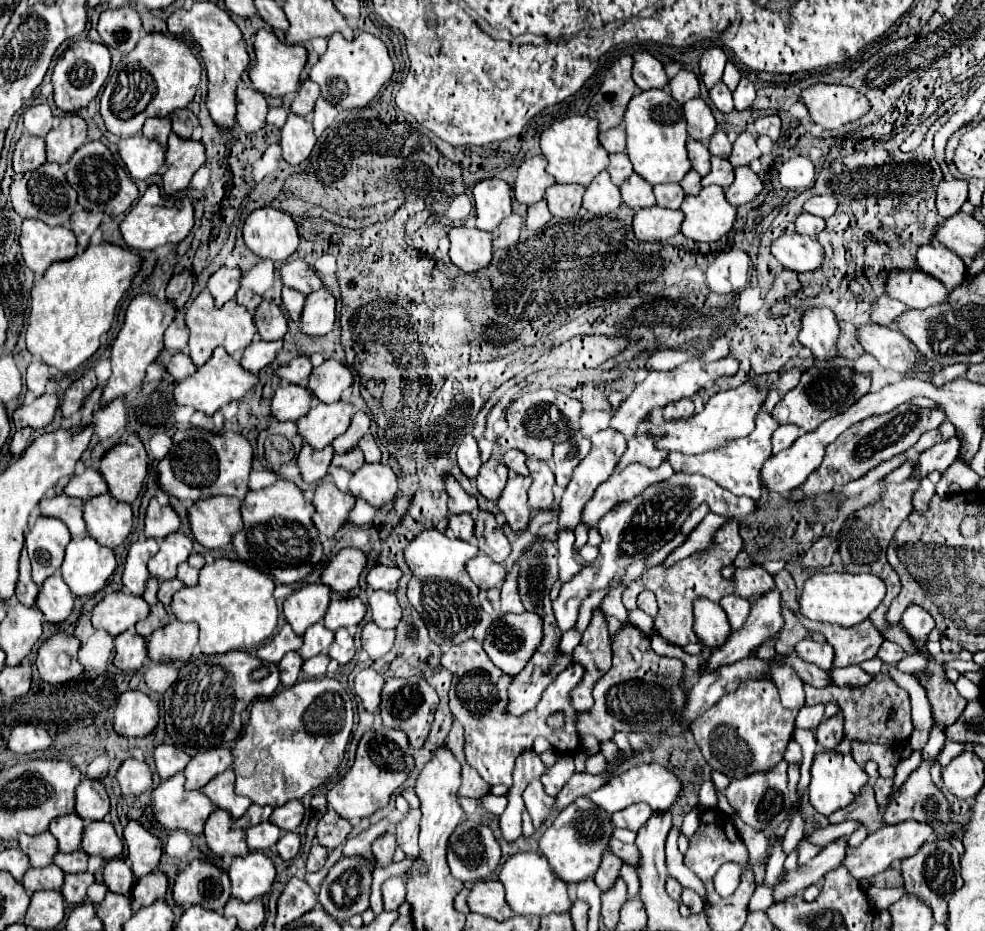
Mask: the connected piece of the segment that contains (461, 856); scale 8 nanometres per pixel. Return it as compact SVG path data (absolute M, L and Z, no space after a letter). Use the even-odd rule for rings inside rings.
M464 820L450 836L448 866L462 882L486 880L500 864L500 846L488 826Z

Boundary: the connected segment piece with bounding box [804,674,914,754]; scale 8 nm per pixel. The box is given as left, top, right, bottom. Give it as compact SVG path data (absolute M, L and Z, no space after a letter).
M876 674L870 684L862 688L836 688L836 686L826 686L826 688L812 688L804 686L806 690L806 700L832 700L840 706L844 714L844 738L836 746L836 752L852 752L852 742L874 742L874 744L884 744L898 748L902 746L914 732L914 724L910 718L910 696L906 690L896 686L896 682L886 676L886 674Z

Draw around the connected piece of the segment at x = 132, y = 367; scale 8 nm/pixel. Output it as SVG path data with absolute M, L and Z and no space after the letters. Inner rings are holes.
M138 294L128 310L126 310L126 318L124 318L124 326L116 336L116 342L112 346L112 376L108 378L108 384L104 388L102 394L102 404L106 406L108 402L112 402L114 398L124 398L126 394L138 390L144 384L146 378L146 368L152 360L156 360L158 352L162 350L162 336L166 332L166 328L170 326L170 322L174 320L174 306L170 302L162 302L158 304L154 296L150 294Z

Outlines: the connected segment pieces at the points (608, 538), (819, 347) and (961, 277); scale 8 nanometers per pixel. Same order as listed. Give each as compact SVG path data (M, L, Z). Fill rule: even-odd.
M676 474L672 476L672 480L668 480L668 484L654 484L652 488L648 488L648 492L642 492L640 496L612 508L612 512L608 512L598 522L598 530L602 534L602 544L598 546L600 550L598 558L580 568L580 572L570 582L564 582L558 598L552 600L552 608L560 630L566 632L576 624L578 610L584 598L588 598L596 590L608 588L608 584L618 576L618 572L624 572L634 560L648 558L650 554L660 550L666 542L670 542L678 534L686 516L702 502L706 502L714 514L736 520L746 518L746 514L750 514L756 508L756 502L752 498L734 496L732 492L720 488L714 480L696 474Z
M812 308L802 318L802 328L798 340L802 346L810 348L814 360L818 362L834 362L838 356L836 340L840 328L834 312L830 308Z
M940 242L920 246L916 252L916 260L924 272L938 278L950 292L968 278L964 260L954 252L950 252Z

